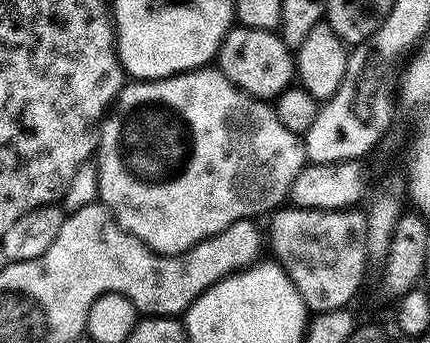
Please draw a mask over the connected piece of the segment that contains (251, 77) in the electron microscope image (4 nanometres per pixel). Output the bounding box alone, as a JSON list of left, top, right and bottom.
[215,25,295,102]

